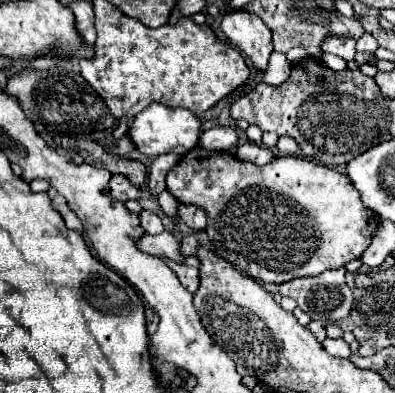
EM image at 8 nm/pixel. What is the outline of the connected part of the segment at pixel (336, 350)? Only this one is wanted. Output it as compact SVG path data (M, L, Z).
M326 338L324 342L324 350L330 354L330 356L340 356L340 358L348 358L352 352L350 352L350 346L342 340L342 338L336 338L336 340L332 340L332 338Z

